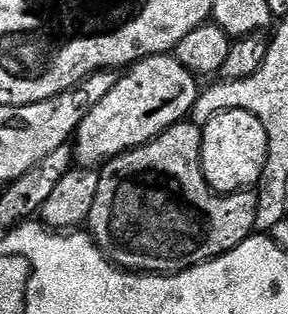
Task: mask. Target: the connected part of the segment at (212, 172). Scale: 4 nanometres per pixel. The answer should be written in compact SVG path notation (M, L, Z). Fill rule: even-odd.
M226 110L203 126L202 171L210 187L221 195L250 190L262 182L268 163L268 134L248 110Z

